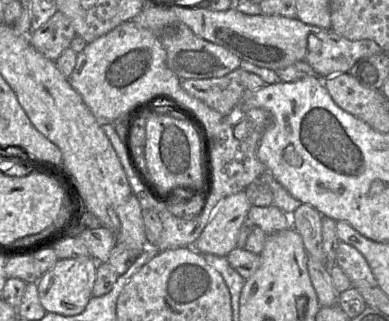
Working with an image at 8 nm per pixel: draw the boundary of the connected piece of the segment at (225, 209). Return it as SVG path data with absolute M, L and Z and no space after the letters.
M246 192L224 198L192 246L200 254L226 257L235 247L242 224L252 207Z

